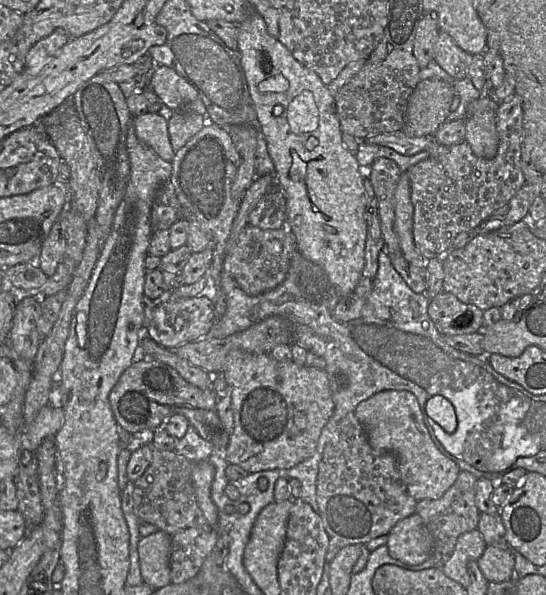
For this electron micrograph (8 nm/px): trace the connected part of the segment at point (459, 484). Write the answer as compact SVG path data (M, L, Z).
M461 470L454 484L439 499L424 499L417 502L416 513L430 531L434 547L430 558L434 566L442 569L451 557L460 535L478 529L480 511L475 503L477 478L469 471Z

